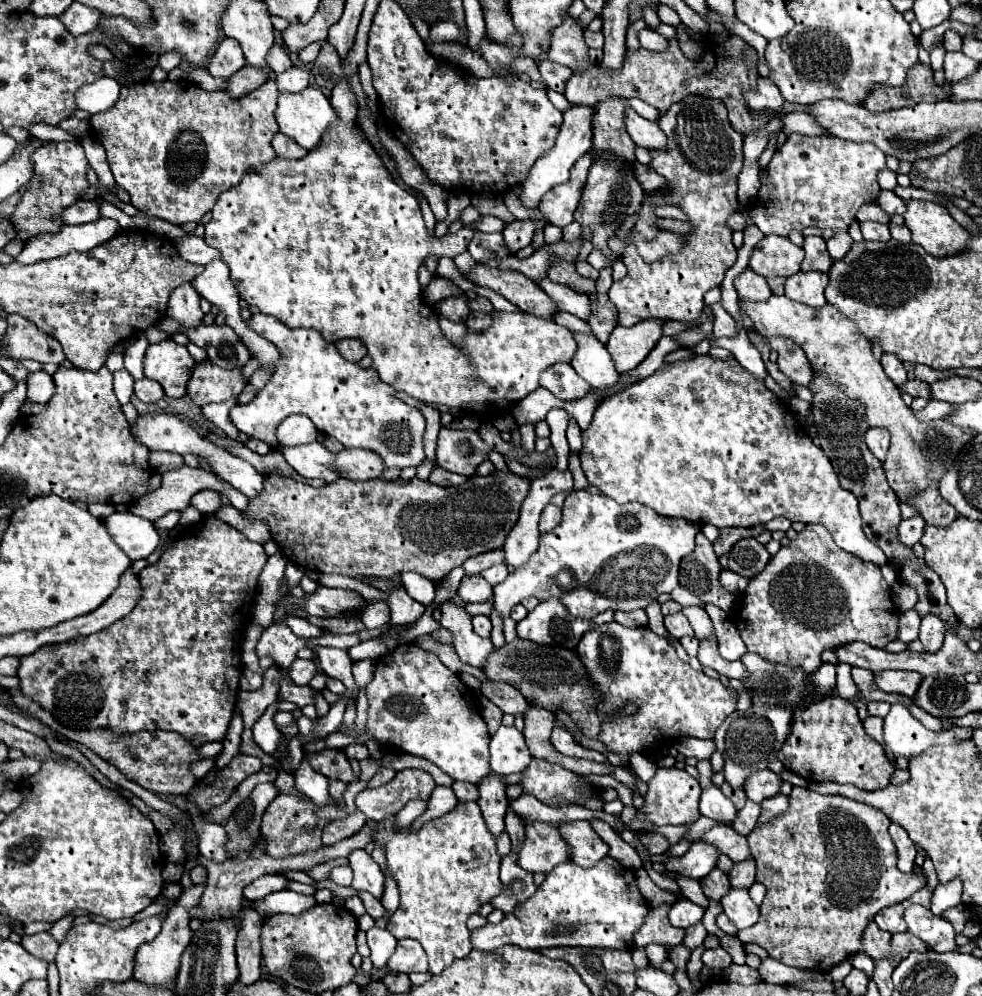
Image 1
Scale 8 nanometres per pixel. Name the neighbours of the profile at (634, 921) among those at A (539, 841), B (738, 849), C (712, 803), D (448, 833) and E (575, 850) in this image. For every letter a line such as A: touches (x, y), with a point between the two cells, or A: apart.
A: touches (557, 864)
B: apart
C: apart
D: touches (472, 939)
E: touches (588, 866)

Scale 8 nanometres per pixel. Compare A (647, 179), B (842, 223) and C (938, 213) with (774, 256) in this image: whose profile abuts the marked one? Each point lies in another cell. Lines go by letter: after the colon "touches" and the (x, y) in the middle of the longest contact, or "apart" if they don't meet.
A: apart
B: touches (776, 234)
C: apart

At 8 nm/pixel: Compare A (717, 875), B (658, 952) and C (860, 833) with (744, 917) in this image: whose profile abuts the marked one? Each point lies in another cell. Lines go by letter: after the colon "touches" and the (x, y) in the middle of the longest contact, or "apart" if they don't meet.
A: touches (724, 894)
B: apart
C: touches (753, 924)

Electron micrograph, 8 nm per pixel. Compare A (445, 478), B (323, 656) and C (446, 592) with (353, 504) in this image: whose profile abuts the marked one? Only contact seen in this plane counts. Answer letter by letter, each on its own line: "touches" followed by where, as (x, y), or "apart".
A: touches (446, 486)
B: apart
C: touches (448, 573)

